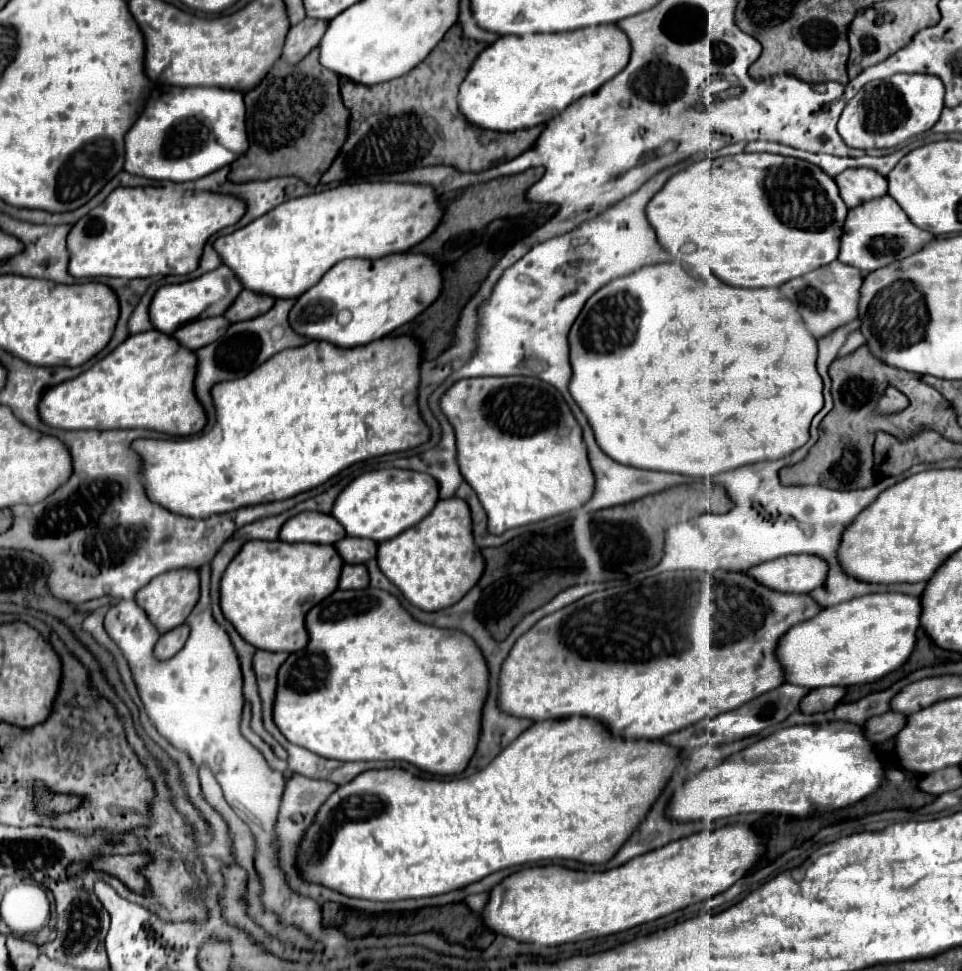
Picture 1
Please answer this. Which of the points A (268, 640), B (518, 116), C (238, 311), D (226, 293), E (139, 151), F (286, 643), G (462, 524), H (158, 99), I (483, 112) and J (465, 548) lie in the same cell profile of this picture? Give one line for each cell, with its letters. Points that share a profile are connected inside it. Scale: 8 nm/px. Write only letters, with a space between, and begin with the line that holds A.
A F
B I
C
D
E H
G J

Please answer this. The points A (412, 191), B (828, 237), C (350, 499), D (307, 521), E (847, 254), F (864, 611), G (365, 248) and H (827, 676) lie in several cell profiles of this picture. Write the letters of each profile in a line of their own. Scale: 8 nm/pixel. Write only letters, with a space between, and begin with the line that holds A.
A G
B
C
D
E
F H

